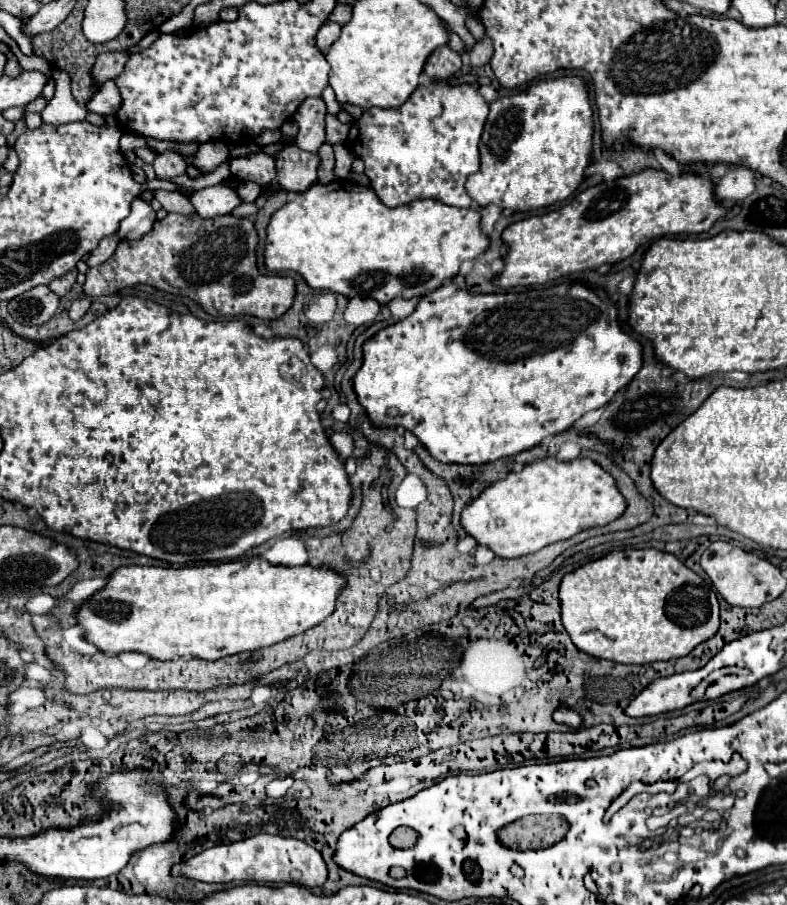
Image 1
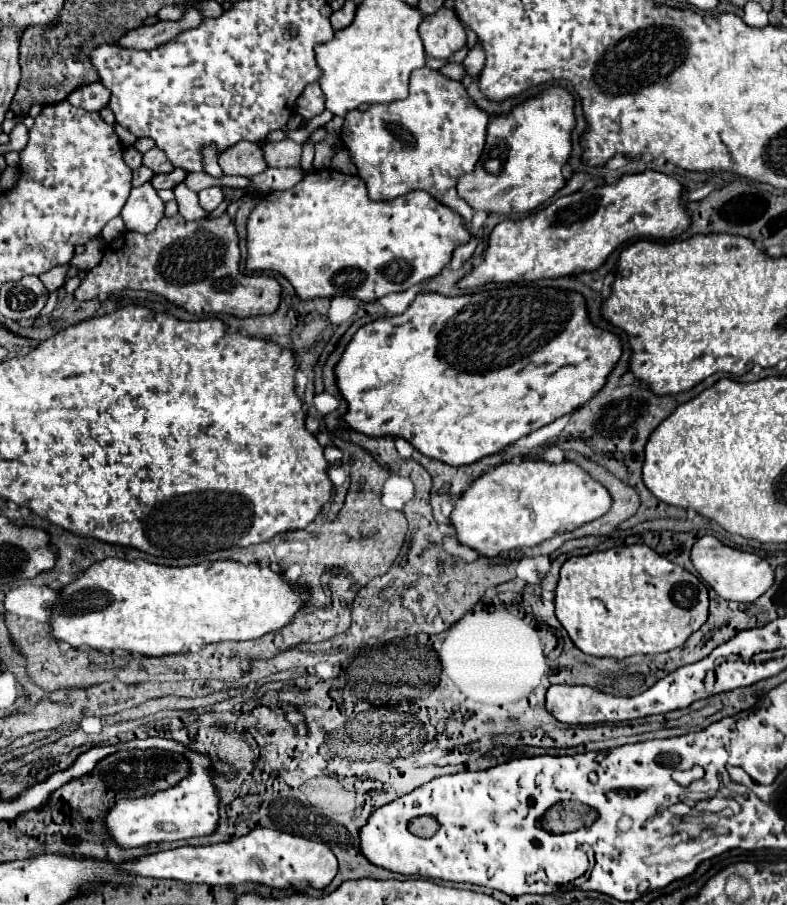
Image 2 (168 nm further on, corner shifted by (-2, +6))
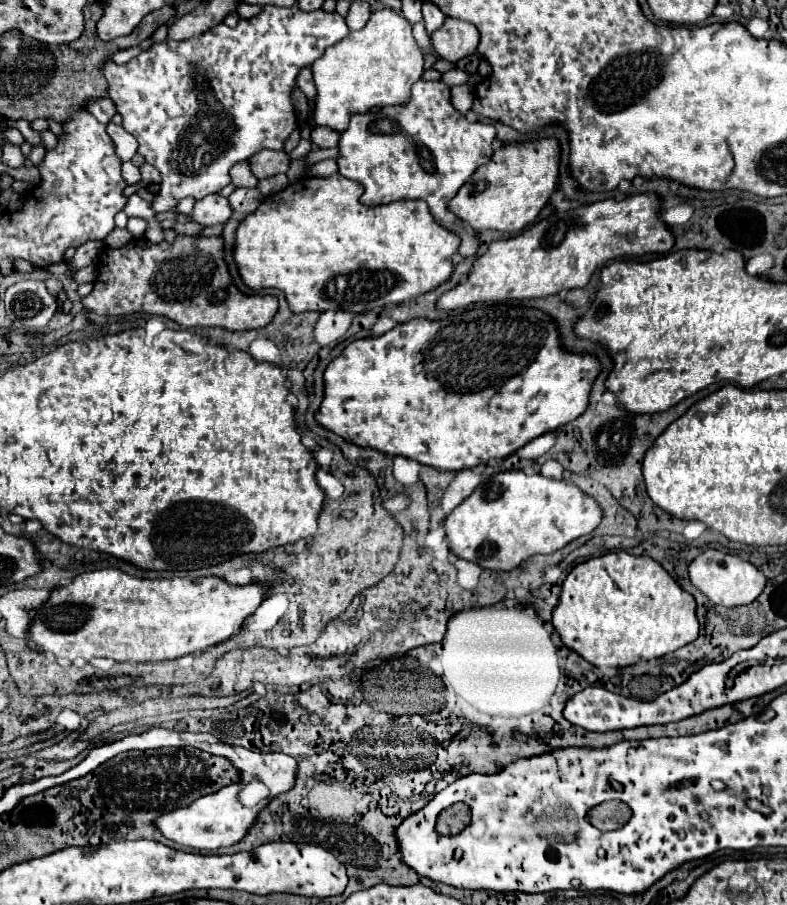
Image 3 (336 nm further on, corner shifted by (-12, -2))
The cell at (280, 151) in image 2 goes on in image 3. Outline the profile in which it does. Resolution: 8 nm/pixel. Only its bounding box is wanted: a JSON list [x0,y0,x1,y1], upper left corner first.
[247,150,289,180]

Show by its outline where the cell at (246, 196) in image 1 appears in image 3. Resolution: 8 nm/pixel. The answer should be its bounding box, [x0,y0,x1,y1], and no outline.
[173,222,203,236]

